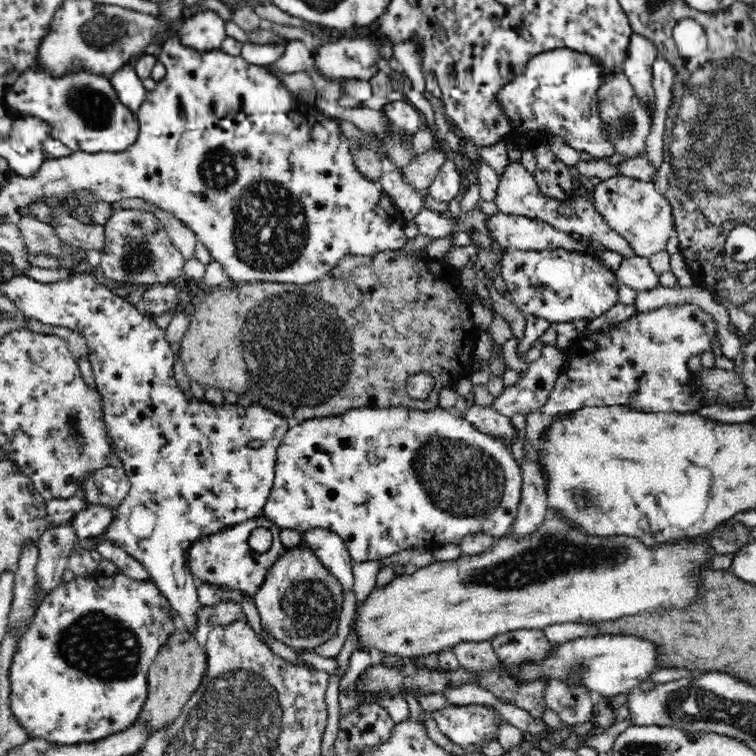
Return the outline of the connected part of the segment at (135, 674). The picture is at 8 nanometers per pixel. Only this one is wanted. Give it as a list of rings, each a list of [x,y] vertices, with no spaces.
[[[118,573],[111,578],[98,578],[89,580],[88,577],[76,576],[76,578],[64,581],[50,596],[47,596],[43,603],[37,608],[33,621],[21,634],[16,652],[8,668],[8,687],[10,687],[10,709],[14,719],[20,723],[29,738],[42,739],[51,743],[62,745],[76,745],[94,742],[107,736],[121,733],[132,726],[136,716],[143,708],[146,700],[146,678],[148,669],[157,654],[162,652],[164,646],[168,645],[170,638],[179,631],[178,621],[171,610],[170,601],[160,590],[160,587],[153,581],[152,576],[148,579],[134,579],[124,573]]]

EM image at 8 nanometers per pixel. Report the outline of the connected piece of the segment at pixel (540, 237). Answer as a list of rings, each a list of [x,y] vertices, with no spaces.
[[[500,211],[494,215],[484,214],[484,224],[491,242],[494,241],[505,249],[546,250],[565,246],[591,250],[590,247],[548,222],[522,214],[504,214]]]

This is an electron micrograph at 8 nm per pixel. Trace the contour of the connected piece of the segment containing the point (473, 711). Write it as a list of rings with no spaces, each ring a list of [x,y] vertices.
[[[449,705],[431,713],[442,734],[461,745],[467,752],[482,740],[495,735],[500,716],[485,705]]]

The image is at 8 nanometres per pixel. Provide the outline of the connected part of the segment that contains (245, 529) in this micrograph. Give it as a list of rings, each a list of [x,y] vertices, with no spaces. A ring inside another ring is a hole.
[[[263,515],[237,525],[227,525],[225,529],[216,533],[202,534],[194,538],[186,552],[186,564],[191,574],[198,576],[204,583],[235,586],[250,594],[255,594],[256,588],[266,577],[276,556],[285,548],[278,539],[278,532],[280,528],[266,520]],[[255,528],[267,528],[272,533],[272,544],[266,552],[258,553],[248,546],[248,537]]]

